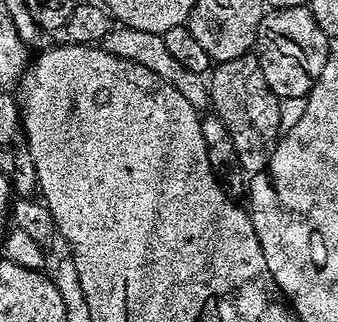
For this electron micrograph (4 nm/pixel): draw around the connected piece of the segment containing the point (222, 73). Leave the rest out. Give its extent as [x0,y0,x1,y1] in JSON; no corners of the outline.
[209,52,280,174]

